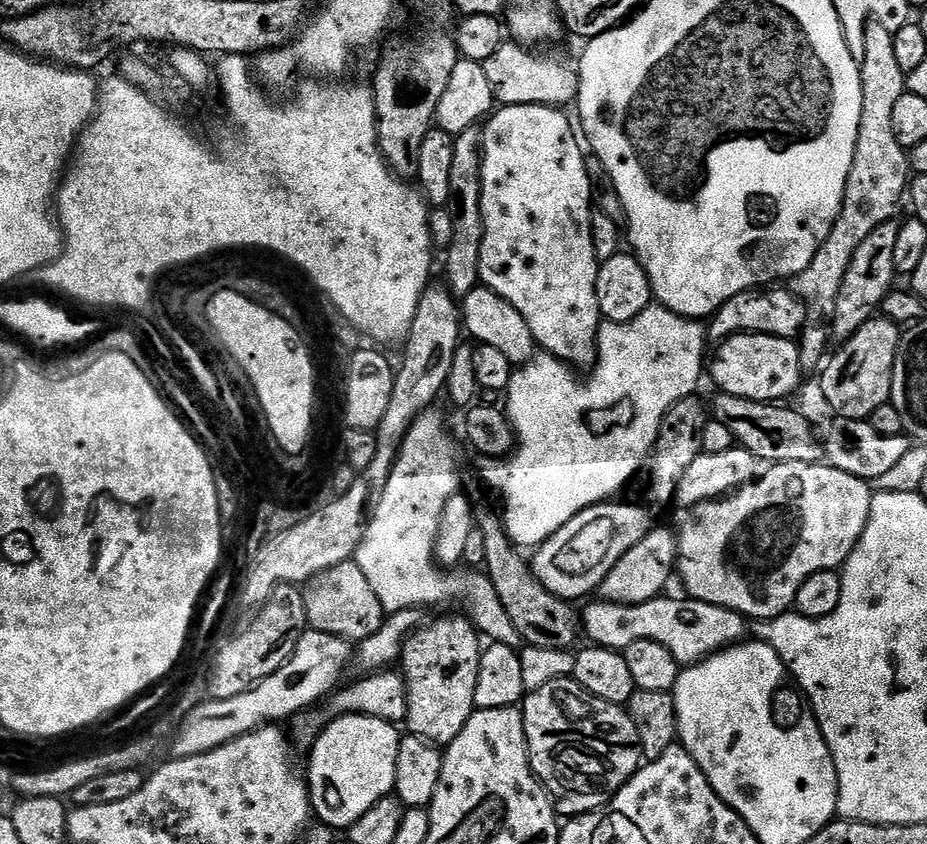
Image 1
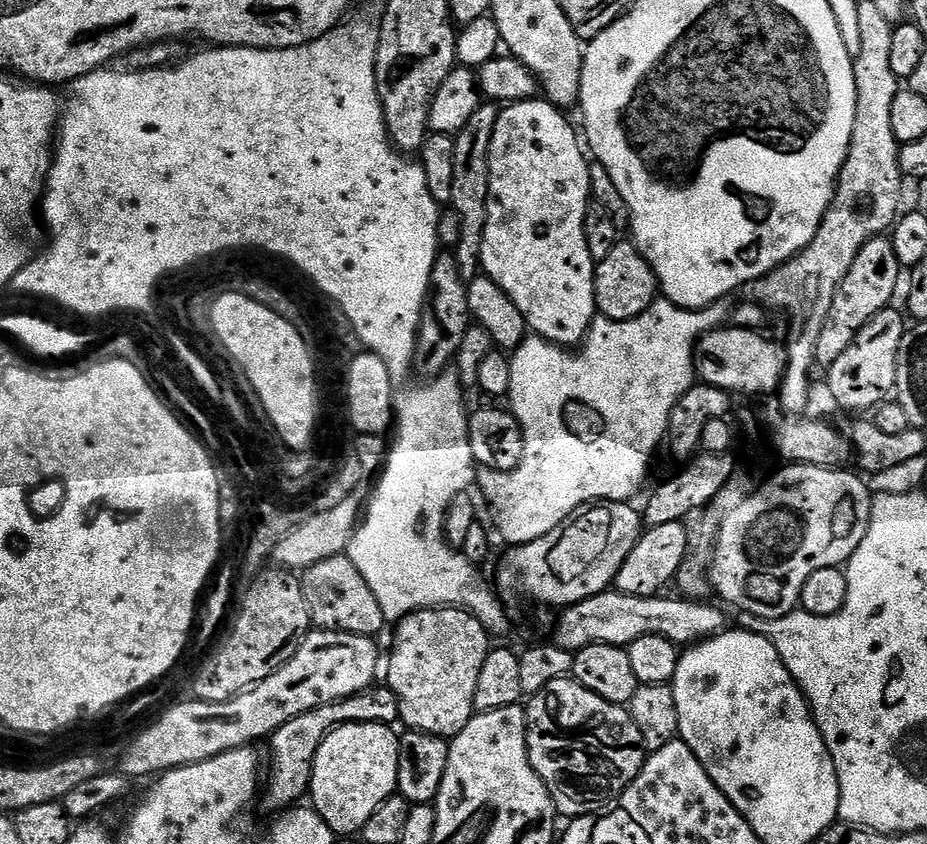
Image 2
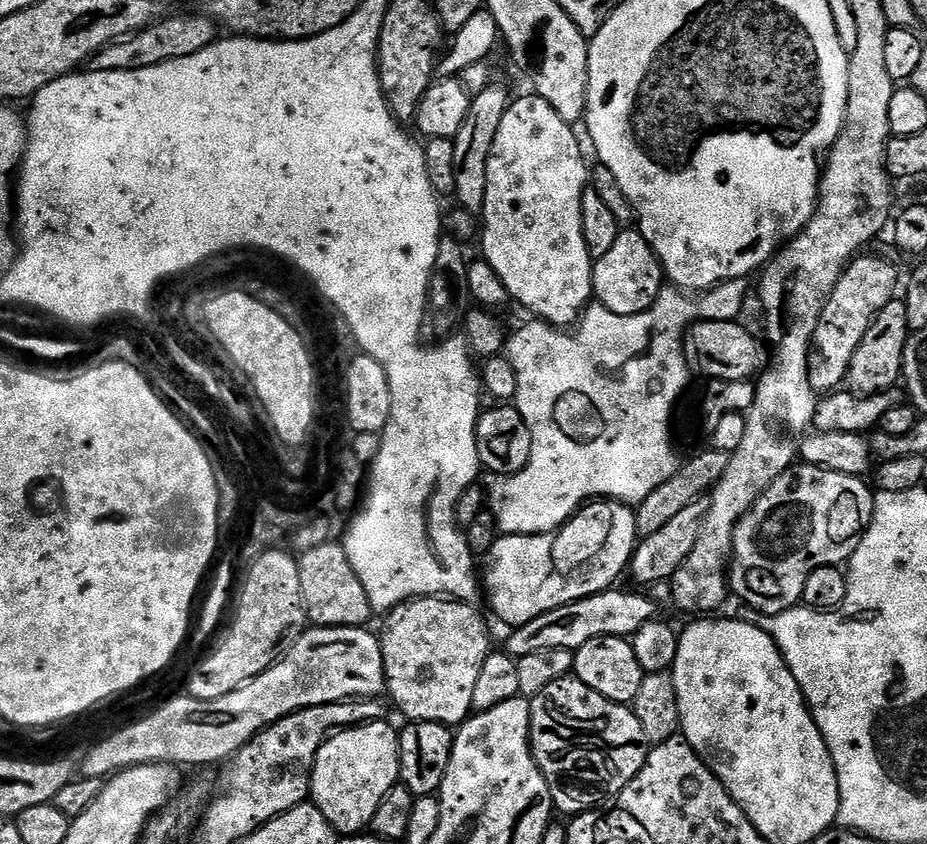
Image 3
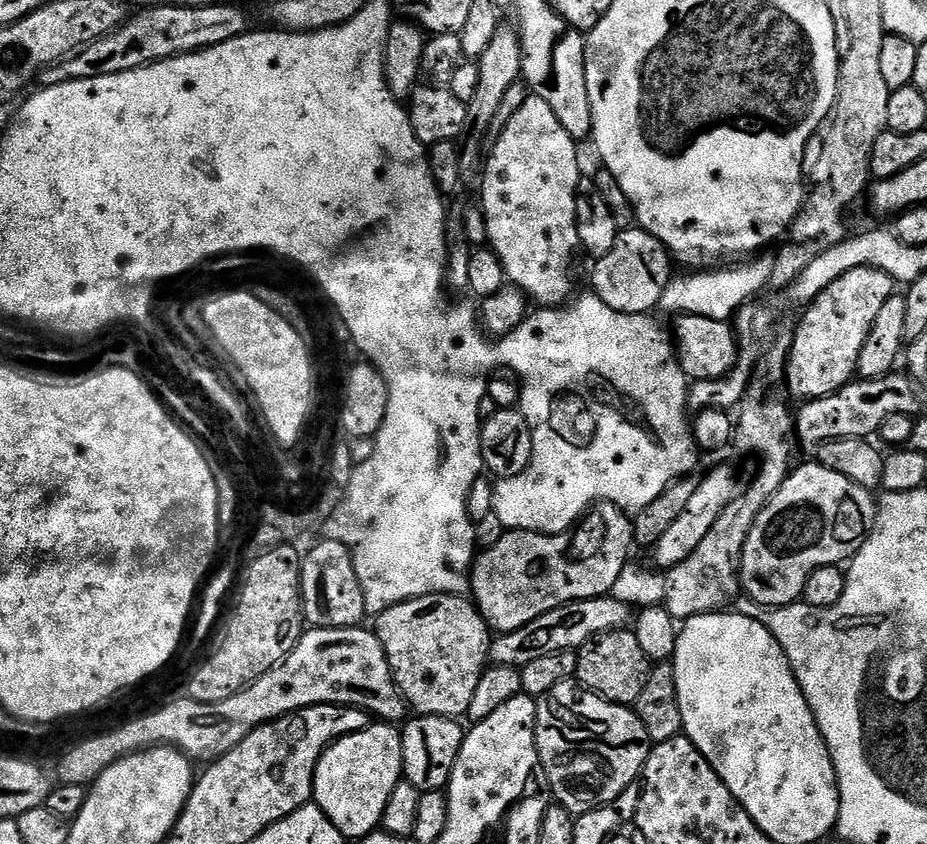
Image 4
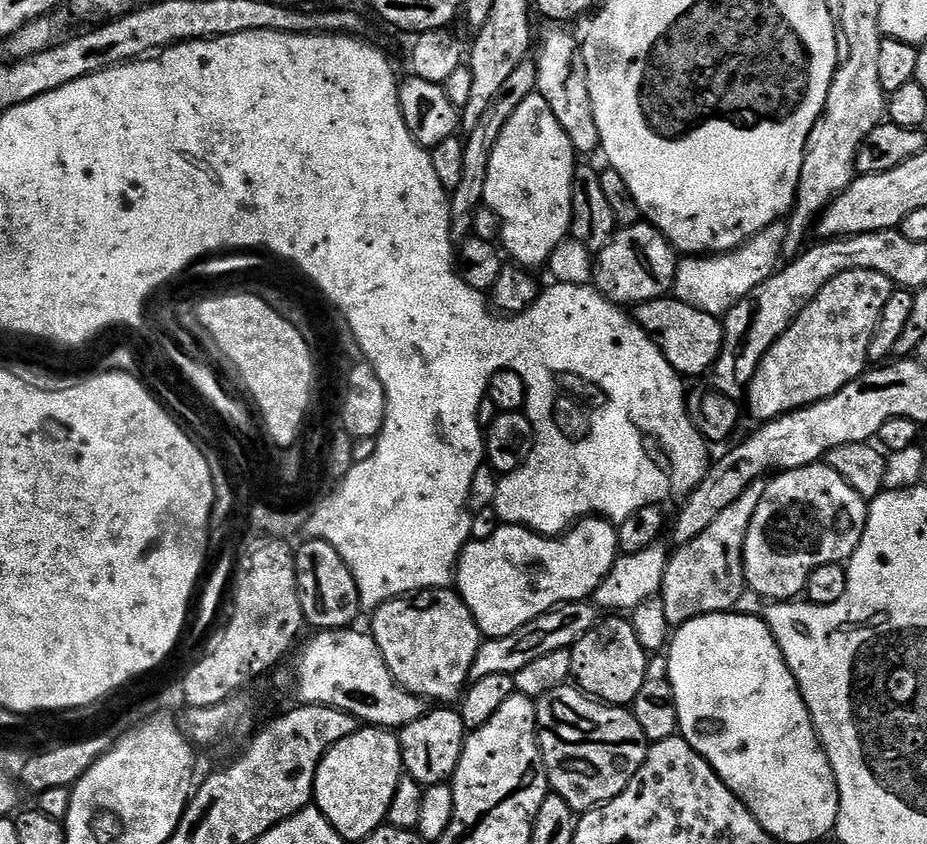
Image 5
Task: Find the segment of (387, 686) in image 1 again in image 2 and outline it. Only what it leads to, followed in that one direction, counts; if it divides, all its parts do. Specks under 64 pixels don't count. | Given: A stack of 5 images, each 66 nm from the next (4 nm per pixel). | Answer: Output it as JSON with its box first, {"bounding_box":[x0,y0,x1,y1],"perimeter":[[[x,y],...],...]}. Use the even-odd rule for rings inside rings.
{"bounding_box":[262,686,400,809],"perimeter":[[[373,686],[365,691],[357,693],[356,696],[348,696],[345,700],[335,700],[329,704],[318,706],[314,710],[306,710],[302,714],[298,714],[294,718],[290,718],[290,722],[286,722],[282,726],[278,726],[278,730],[272,733],[270,743],[272,743],[272,765],[266,768],[266,783],[262,788],[262,800],[265,800],[272,808],[287,809],[289,806],[295,805],[297,802],[309,795],[312,786],[312,767],[314,766],[314,758],[318,754],[318,750],[322,746],[322,742],[329,736],[333,728],[337,728],[340,724],[386,724],[395,725],[400,718],[398,710],[398,698],[387,686]]]}

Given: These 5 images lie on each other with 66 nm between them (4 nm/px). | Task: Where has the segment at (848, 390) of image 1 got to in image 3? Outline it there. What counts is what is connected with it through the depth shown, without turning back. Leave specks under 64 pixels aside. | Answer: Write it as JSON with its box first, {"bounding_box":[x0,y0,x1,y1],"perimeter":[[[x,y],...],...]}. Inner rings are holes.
{"bounding_box":[846,298,910,396],"perimeter":[[[894,298],[886,302],[886,306],[882,306],[880,313],[870,322],[866,330],[866,338],[858,342],[858,350],[854,350],[854,358],[850,358],[846,377],[847,387],[862,396],[872,396],[875,392],[895,389],[902,380],[904,351],[909,335],[910,329],[903,299]]]}

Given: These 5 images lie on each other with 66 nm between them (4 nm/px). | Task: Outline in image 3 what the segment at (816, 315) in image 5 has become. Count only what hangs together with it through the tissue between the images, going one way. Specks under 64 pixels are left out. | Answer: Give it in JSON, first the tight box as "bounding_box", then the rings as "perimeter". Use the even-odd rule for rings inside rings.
{"bounding_box":[808,255,900,393],"perimeter":[[[868,255],[857,256],[845,267],[822,310],[822,318],[812,336],[812,347],[808,354],[808,376],[817,393],[831,393],[845,383],[850,358],[854,358],[858,342],[866,338],[866,330],[873,318],[880,313],[882,306],[886,306],[886,302],[897,295],[896,283],[900,276],[896,273],[895,266],[880,256]]]}

